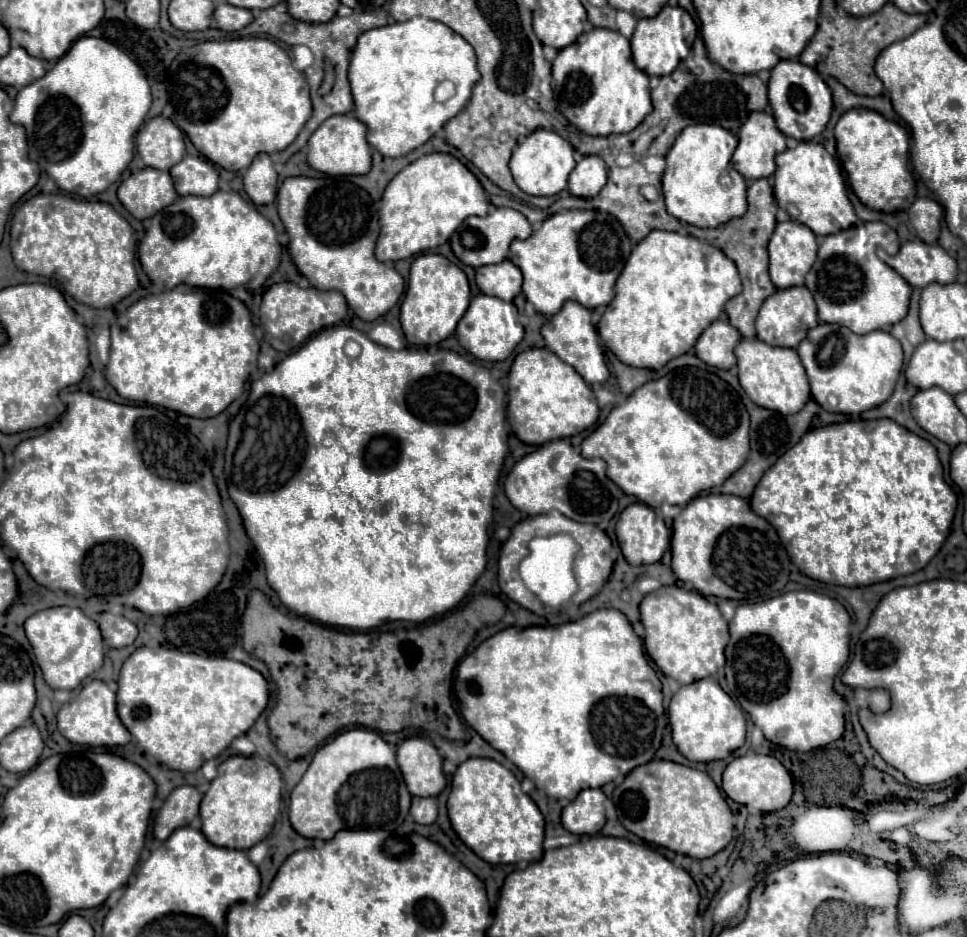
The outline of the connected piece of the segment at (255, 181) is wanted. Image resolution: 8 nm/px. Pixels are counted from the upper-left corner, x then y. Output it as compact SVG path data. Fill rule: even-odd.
M258 154L250 168L244 174L244 190L250 196L250 200L260 206L260 204L270 204L276 198L276 186L278 184L278 174L272 166L272 160L268 154Z

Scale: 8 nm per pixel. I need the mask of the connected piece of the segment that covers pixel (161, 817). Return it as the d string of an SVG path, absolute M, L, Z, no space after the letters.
M178 786L172 790L170 800L154 816L154 836L166 840L176 828L188 826L200 812L202 794L194 786Z

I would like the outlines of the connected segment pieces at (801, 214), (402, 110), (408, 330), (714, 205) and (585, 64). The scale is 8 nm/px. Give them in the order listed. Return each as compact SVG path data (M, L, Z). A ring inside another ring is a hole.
M798 142L796 148L784 150L776 156L776 166L774 196L778 206L786 210L792 220L808 226L816 236L836 234L856 222L856 212L846 196L840 164L822 144Z
M416 16L406 22L394 22L364 32L354 50L348 70L348 82L354 98L354 114L368 126L368 142L382 156L400 158L430 140L450 118L468 104L474 84L480 80L474 48L442 22Z
M422 254L412 262L408 290L400 306L400 322L410 344L432 346L454 334L458 320L470 304L470 284L466 274L440 254Z
M694 124L680 132L674 146L666 154L666 170L662 174L662 192L668 212L688 224L700 228L716 228L732 218L740 218L746 212L746 182L742 174L732 168L730 160L738 146L738 138L716 124Z
M592 28L564 48L552 62L552 88L558 110L578 130L590 136L610 136L634 130L652 110L648 76L634 66L630 40L616 30Z

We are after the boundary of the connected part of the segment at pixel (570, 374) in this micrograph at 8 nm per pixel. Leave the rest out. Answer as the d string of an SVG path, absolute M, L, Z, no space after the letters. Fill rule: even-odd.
M530 348L518 354L508 374L508 386L508 422L524 444L540 446L550 440L568 438L584 432L598 420L592 388L570 364L546 348Z

